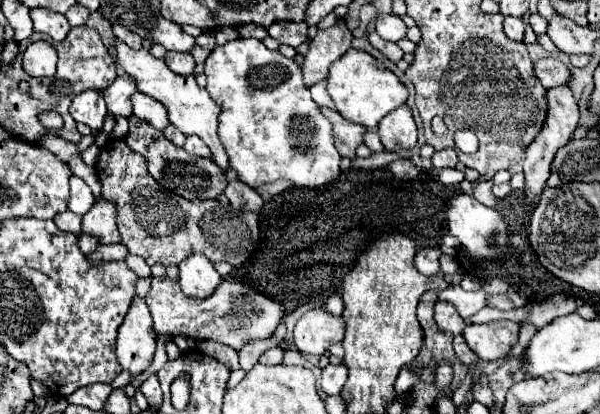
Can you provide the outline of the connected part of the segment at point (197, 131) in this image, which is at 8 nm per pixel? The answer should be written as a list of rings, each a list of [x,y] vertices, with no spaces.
[[[115,39],[115,49],[117,49],[117,63],[121,65],[121,69],[127,75],[131,75],[137,81],[139,91],[161,101],[167,107],[169,121],[185,135],[199,135],[209,145],[209,149],[213,153],[213,161],[219,167],[223,167],[225,171],[229,171],[229,157],[225,155],[225,149],[217,135],[217,117],[221,113],[221,107],[211,99],[207,89],[201,89],[193,75],[189,75],[189,77],[175,75],[173,71],[169,71],[169,67],[165,67],[163,59],[155,59],[147,49],[135,51],[119,39]]]

